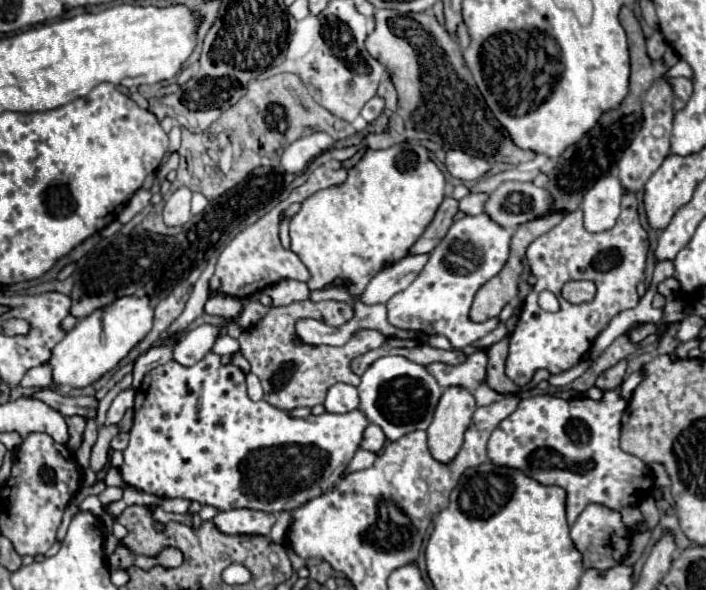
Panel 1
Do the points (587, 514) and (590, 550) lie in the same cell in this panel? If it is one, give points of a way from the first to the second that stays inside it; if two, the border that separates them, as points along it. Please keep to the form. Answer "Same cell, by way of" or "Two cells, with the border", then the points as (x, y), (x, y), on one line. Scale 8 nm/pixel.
Same cell, by way of (598, 526)

